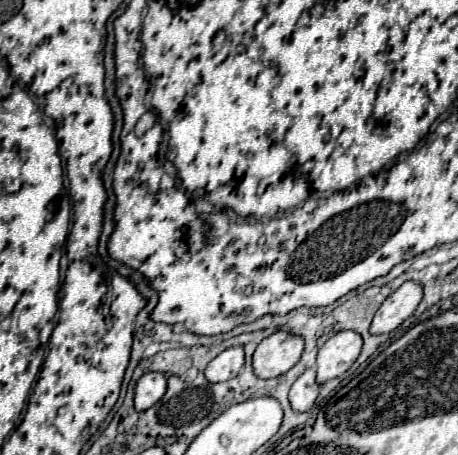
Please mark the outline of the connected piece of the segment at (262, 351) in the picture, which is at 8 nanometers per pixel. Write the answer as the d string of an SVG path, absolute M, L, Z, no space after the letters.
M278 330L258 344L252 356L254 374L264 380L276 378L288 372L300 360L302 352L304 352L304 340L300 336Z

